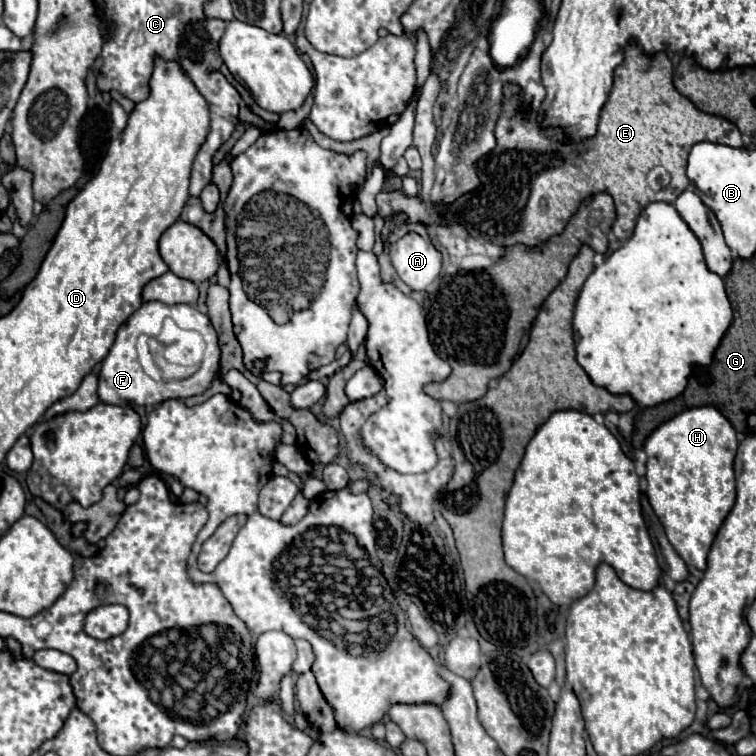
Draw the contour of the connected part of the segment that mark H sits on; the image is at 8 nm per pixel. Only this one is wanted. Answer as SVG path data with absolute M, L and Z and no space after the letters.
M693 407L657 427L645 441L643 449L647 453L647 497L665 529L669 543L687 565L705 571L711 543L723 519L735 505L733 457L737 451L737 435L733 425L715 407Z

